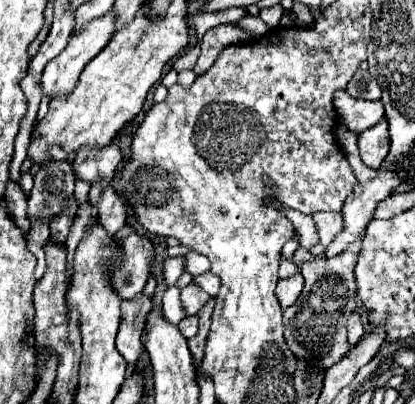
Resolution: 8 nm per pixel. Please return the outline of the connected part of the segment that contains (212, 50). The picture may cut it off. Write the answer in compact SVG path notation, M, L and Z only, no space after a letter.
M222 24L222 26L210 28L202 38L202 52L194 66L194 72L204 74L214 64L222 48L236 44L236 42L246 42L246 40L252 40L252 36L234 24Z

